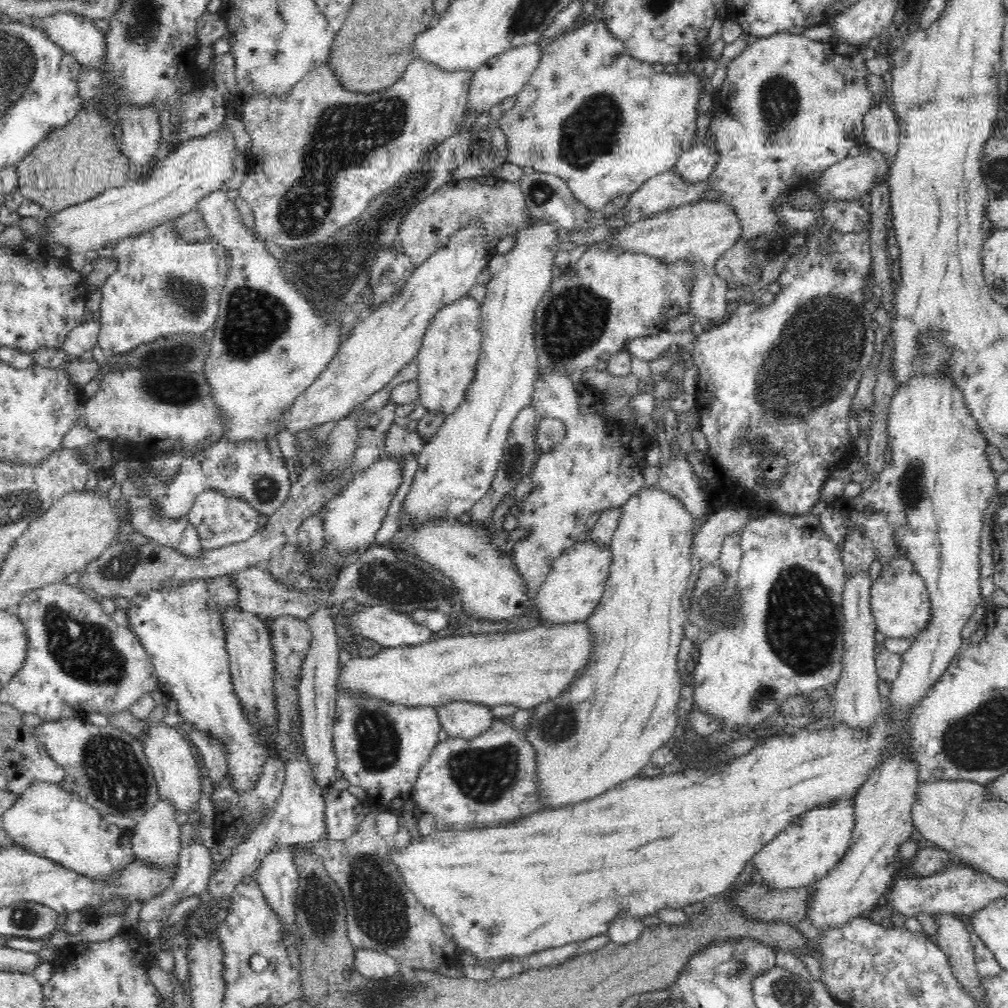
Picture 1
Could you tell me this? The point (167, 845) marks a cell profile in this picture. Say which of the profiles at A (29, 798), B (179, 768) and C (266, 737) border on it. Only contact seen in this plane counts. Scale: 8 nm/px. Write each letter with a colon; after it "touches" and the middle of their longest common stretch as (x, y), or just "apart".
A: touches (131, 845)
B: touches (170, 800)
C: apart

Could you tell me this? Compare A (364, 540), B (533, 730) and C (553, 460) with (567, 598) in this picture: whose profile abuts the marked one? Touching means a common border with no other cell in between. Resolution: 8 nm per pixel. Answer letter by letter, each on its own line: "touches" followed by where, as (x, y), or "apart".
A: apart
B: touches (605, 582)
C: touches (551, 565)

